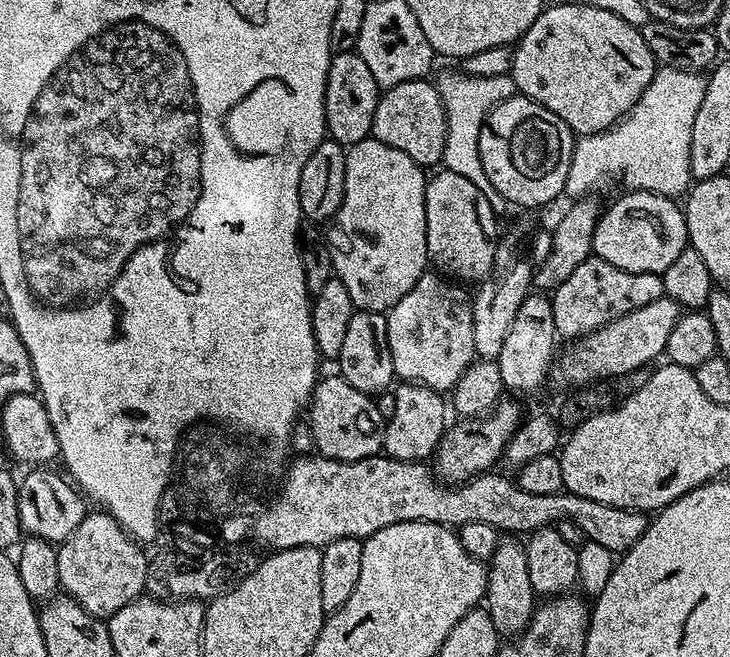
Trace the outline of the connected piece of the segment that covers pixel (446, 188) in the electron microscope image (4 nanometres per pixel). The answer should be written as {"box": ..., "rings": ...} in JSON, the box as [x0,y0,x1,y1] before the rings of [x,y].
{"box":[424,170,498,282],"rings":[[[440,170],[437,176],[429,175],[424,189],[426,190],[426,202],[424,203],[426,206],[426,246],[431,267],[437,273],[456,282],[487,280],[492,275],[494,266],[498,218],[494,214],[494,210],[490,210],[490,202],[486,202],[486,198],[482,198],[482,190],[478,190],[478,186],[474,186],[466,178],[462,178],[462,174],[454,174],[447,170]]]}

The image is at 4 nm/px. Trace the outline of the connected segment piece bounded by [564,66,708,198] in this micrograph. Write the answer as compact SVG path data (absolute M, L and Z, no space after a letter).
M657 67L650 86L642 90L642 98L638 98L614 126L605 132L579 137L573 143L564 192L572 198L588 198L595 188L611 180L621 180L628 190L683 197L693 183L690 133L694 130L694 117L698 115L698 106L702 106L702 94L706 94L707 85L701 73Z

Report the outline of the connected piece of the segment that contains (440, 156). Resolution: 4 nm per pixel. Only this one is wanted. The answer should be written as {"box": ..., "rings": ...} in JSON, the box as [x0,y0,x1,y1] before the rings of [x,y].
{"box":[371,78,446,170],"rings":[[[425,78],[383,89],[374,110],[371,135],[386,146],[394,146],[394,150],[402,150],[425,170],[431,169],[431,164],[439,165],[444,159],[446,114],[435,83]]]}

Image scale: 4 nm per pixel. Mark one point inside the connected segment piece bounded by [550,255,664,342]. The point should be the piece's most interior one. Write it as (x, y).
(596, 293)

